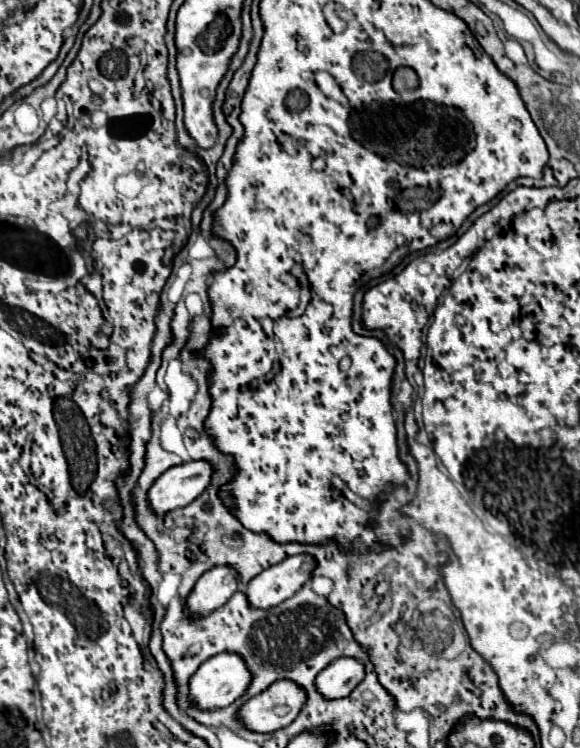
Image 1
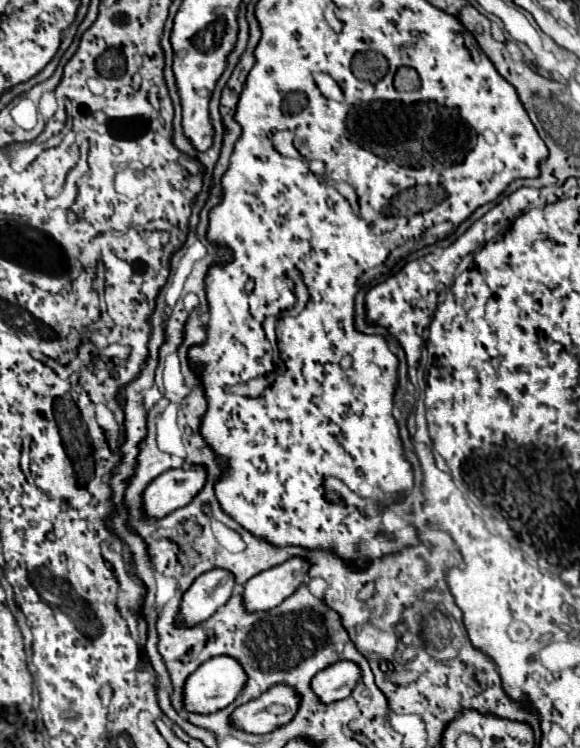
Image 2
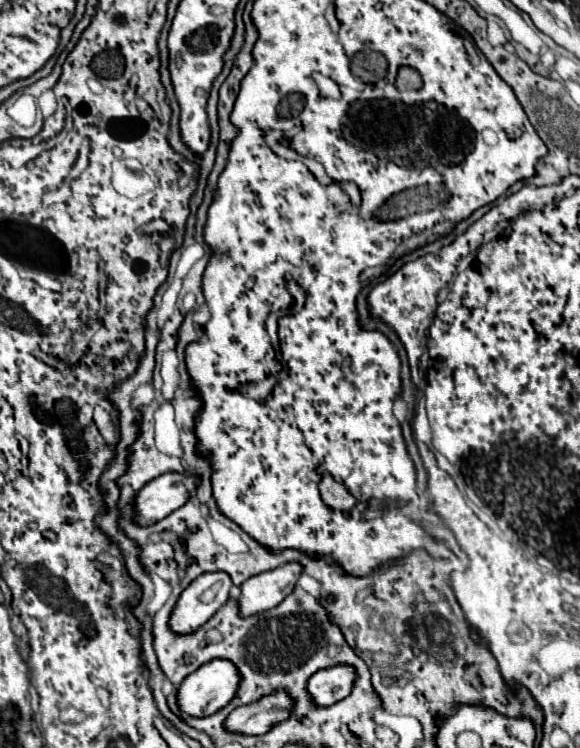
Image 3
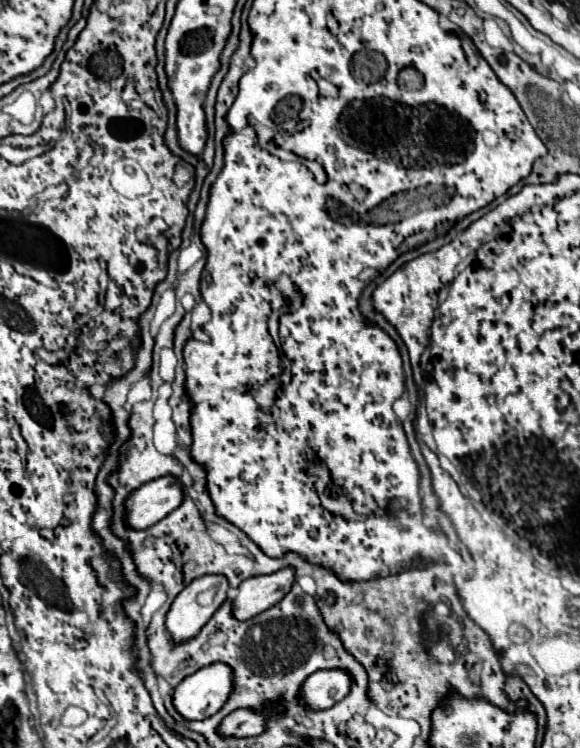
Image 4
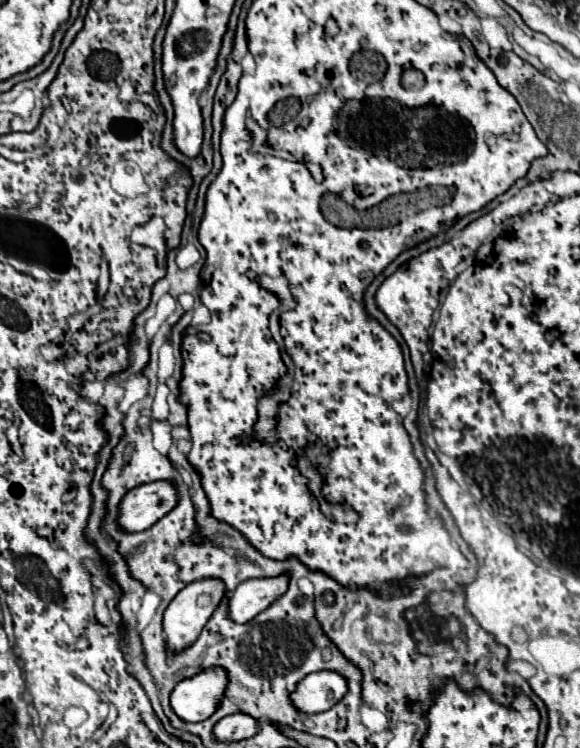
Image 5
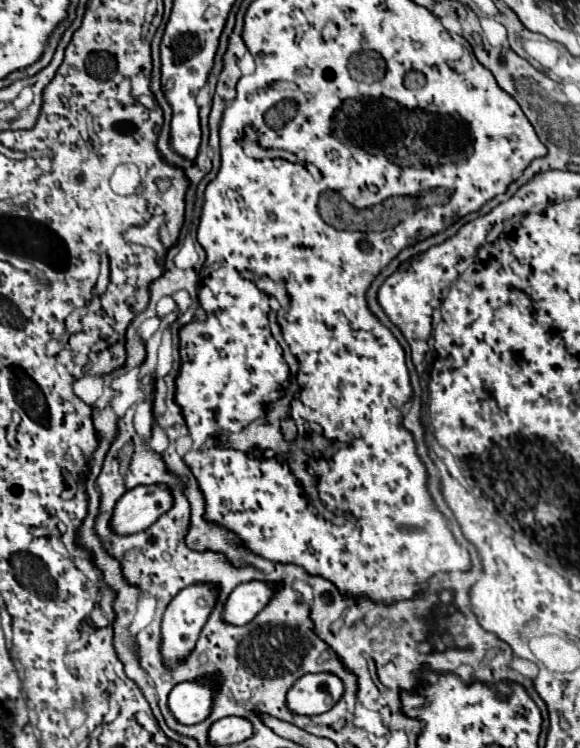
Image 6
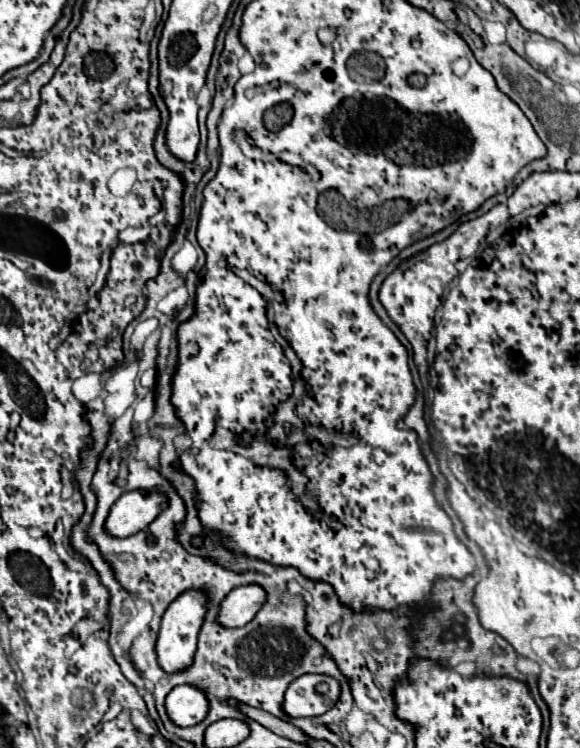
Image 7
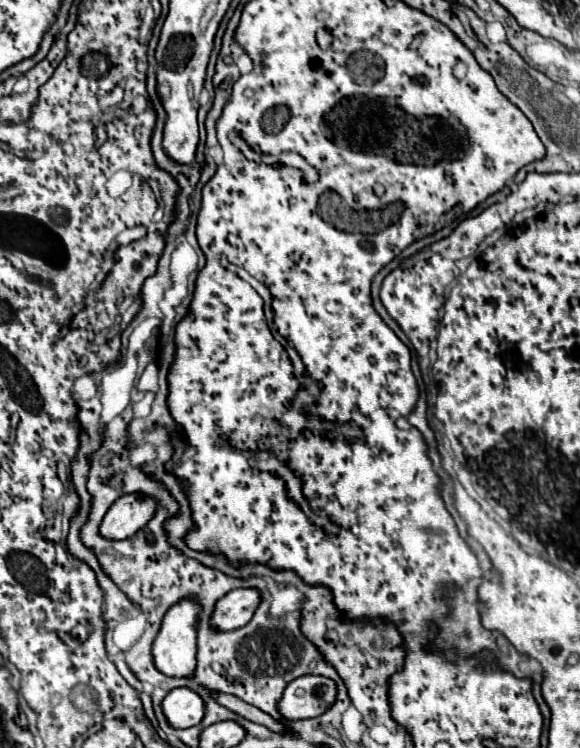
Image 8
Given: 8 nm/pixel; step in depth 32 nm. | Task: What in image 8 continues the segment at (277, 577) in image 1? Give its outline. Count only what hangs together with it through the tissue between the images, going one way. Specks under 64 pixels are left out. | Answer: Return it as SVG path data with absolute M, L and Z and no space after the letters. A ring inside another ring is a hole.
M238 588L218 600L212 626L218 630L236 630L250 622L256 608L260 606L262 594L258 588Z

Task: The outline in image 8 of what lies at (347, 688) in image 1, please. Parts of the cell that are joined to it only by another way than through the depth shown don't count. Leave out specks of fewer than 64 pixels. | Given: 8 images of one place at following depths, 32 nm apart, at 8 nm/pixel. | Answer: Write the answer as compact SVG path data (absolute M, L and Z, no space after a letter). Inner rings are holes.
M300 676L288 684L278 704L280 714L290 720L316 718L336 702L336 682L326 676Z

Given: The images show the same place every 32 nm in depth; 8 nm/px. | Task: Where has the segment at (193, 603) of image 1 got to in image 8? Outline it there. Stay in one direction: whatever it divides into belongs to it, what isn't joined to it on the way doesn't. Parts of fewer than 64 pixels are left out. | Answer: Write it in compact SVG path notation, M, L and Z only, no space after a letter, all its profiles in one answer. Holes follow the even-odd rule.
M180 600L180 604L174 604L164 620L162 628L154 640L152 656L156 668L166 676L190 676L196 666L196 624L200 620L200 604L196 600Z

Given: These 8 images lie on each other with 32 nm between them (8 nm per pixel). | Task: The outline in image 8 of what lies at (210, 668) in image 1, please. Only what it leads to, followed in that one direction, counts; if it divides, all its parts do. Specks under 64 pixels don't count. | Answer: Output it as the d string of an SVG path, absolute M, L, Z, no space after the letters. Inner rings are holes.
M174 688L162 702L164 714L174 728L190 728L204 718L204 700L190 688Z

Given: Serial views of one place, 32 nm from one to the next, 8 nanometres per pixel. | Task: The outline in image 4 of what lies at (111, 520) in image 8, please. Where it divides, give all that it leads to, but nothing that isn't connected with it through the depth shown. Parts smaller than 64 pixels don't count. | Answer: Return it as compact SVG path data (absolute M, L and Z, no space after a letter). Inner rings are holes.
M176 476L156 478L130 494L126 500L128 518L126 524L132 528L150 528L168 512L176 510L184 500L184 484Z

